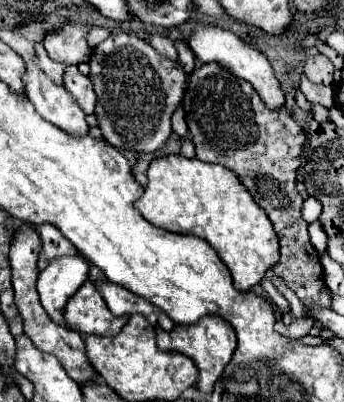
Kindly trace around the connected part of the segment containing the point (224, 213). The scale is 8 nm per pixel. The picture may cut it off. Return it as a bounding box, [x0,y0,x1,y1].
[135,155,279,291]

